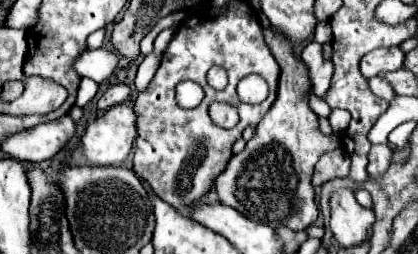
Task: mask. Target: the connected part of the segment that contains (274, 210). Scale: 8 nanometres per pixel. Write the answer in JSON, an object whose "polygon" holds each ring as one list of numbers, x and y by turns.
{"polygon":[[264,32,264,36,282,70,280,94,260,126,256,126,254,138,240,154,232,156,226,170,216,178,216,192,222,204,236,208,250,220,262,222,262,218,266,218,270,226,306,230,318,218,318,206,310,184,314,164,324,152,340,148,340,136,320,134,318,116,312,114,308,96,304,96,310,88,308,70,296,60,292,44,274,32]]}

